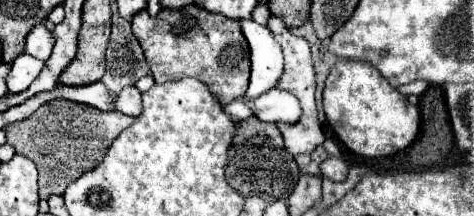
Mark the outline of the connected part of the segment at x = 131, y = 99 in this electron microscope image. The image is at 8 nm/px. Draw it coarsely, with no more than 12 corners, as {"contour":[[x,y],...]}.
{"contour":[[137,87],[119,93],[117,111],[141,115],[141,93]]}

